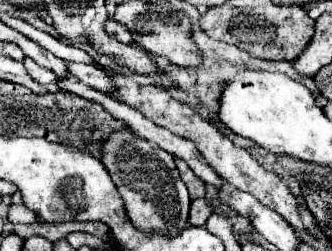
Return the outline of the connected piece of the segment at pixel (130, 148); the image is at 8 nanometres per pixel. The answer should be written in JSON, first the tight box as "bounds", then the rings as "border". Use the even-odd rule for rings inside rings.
{"bounds":[102,131,190,235],"border":[[[116,131],[106,141],[106,147],[102,151],[102,163],[118,185],[118,191],[122,193],[128,217],[134,227],[146,233],[158,231],[166,235],[178,235],[178,231],[184,231],[188,227],[190,197],[170,153],[162,151],[158,145],[142,137],[130,135],[130,131]]]}

